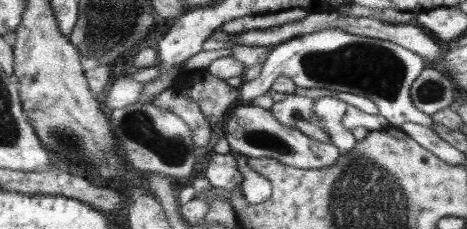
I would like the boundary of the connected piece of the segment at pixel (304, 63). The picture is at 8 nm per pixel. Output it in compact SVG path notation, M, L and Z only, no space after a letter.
M321 28L317 32L296 36L276 45L263 63L259 76L251 82L243 81L238 89L241 100L252 102L257 96L270 92L274 80L278 76L285 75L301 88L326 88L327 90L338 90L339 92L351 92L359 96L366 96L375 102L380 115L394 127L399 128L405 122L416 122L432 129L433 120L431 115L421 112L410 97L410 88L424 68L425 62L423 62L421 56L389 40L359 36L358 34L345 32L341 28Z

